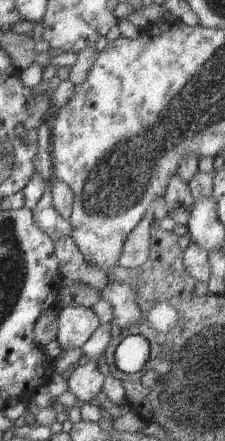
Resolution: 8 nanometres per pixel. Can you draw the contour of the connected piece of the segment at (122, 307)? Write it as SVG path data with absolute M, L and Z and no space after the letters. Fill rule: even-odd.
M109 283L102 289L101 297L112 306L113 319L121 329L138 323L138 320L143 317L140 307L135 301L136 293L128 287L115 286Z

